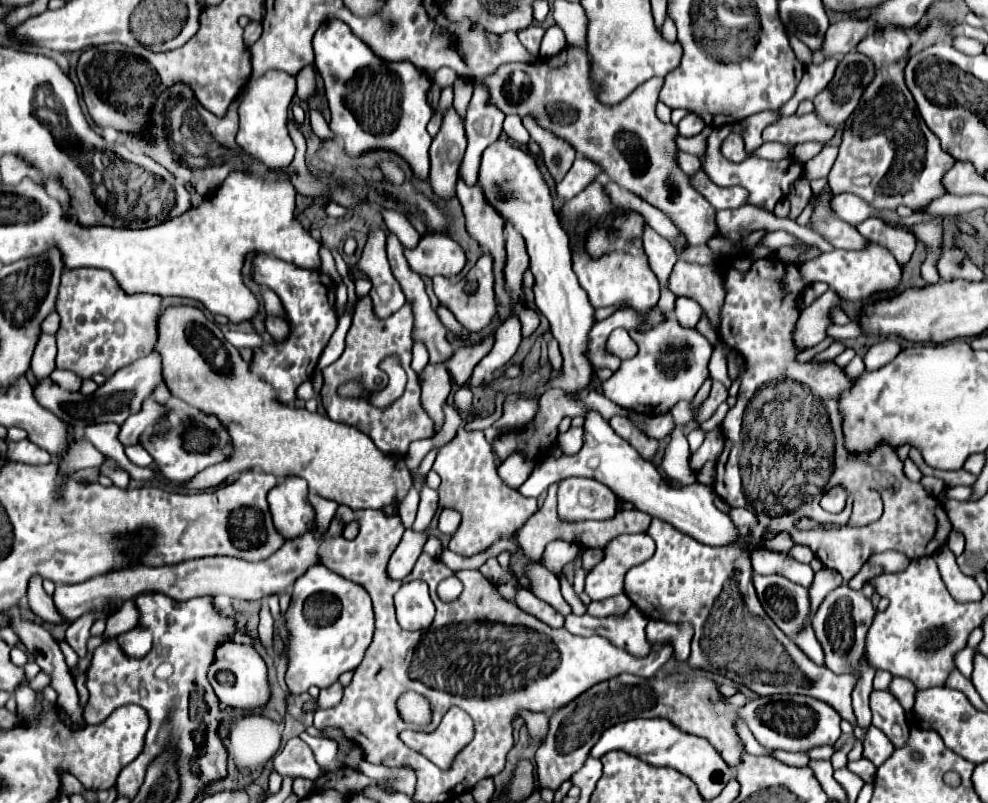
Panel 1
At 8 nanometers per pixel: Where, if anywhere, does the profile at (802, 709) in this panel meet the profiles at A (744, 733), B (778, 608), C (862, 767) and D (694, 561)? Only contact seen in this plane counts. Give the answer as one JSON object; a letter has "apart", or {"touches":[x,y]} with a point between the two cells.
{"A":{"touches":[754,736]},"B":"apart","C":"apart","D":{"touches":[807,696]}}

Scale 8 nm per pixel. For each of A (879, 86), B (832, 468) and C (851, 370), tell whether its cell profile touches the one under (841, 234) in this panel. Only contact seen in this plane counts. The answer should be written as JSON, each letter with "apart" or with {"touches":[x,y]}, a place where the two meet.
{"A":{"touches":[831,190]},"B":{"touches":[851,249]},"C":"apart"}

